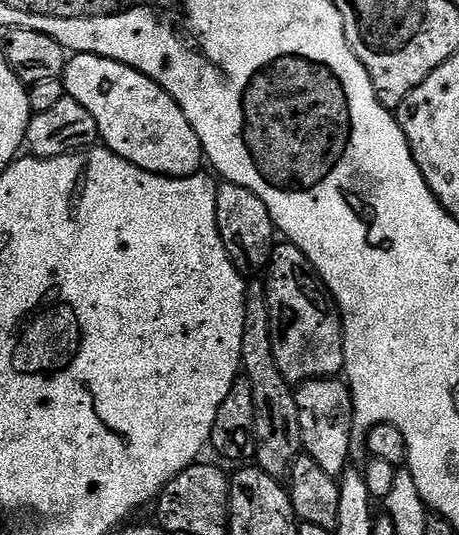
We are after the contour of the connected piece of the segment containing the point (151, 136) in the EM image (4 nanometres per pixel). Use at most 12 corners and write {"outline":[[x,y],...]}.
{"outline":[[74,53],[66,93],[101,146],[148,173],[204,167],[200,137],[156,81]]}

